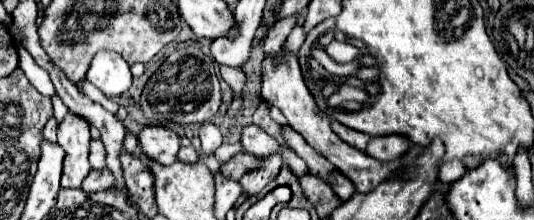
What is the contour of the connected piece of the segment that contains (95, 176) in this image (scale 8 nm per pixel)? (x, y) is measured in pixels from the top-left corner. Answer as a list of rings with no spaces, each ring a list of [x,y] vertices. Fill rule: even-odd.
[[[101,168],[101,170],[91,170],[89,176],[83,180],[83,186],[81,188],[87,194],[91,194],[91,192],[99,192],[99,190],[111,188],[113,182],[115,182],[115,178],[111,176],[111,172],[107,168]]]

